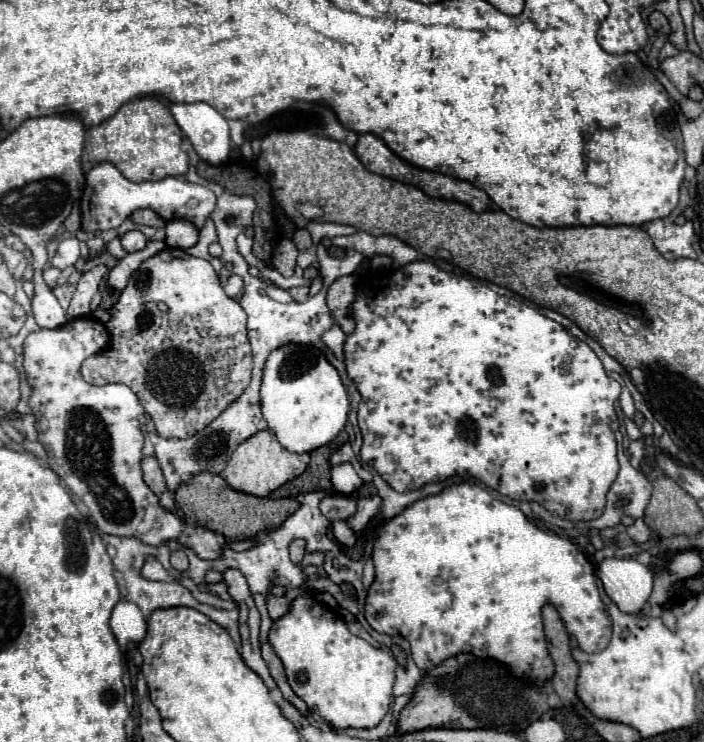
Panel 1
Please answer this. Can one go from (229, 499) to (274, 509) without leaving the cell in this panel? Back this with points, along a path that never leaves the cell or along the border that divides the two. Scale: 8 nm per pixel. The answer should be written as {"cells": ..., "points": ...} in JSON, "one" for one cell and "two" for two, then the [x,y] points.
{"cells":"one","points":[[250,504]]}

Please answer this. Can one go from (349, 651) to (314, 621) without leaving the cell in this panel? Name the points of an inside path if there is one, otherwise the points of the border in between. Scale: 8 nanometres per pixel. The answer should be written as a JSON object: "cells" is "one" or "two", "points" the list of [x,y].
{"cells":"one","points":[[326,661]]}

